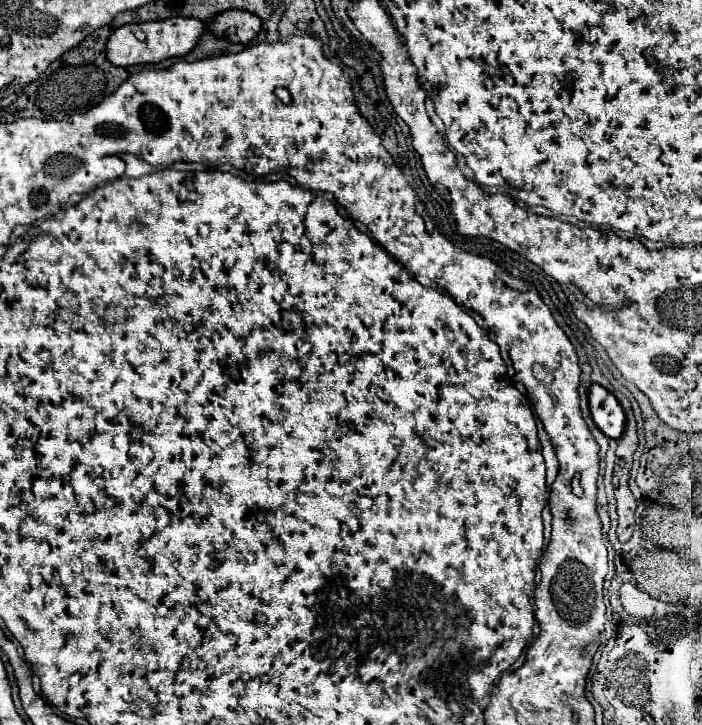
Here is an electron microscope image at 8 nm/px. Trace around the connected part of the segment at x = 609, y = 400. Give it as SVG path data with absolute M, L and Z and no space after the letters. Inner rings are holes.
M592 384L588 390L590 400L590 412L596 426L608 436L608 438L620 438L626 426L626 416L618 400L600 384Z

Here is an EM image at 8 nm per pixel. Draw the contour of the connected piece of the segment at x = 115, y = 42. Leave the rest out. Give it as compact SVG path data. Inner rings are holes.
M182 16L156 20L156 22L126 24L110 34L106 42L106 58L114 66L122 66L122 68L138 66L138 64L158 64L166 58L188 54L196 46L202 32L204 32L204 22L196 18L182 18Z

